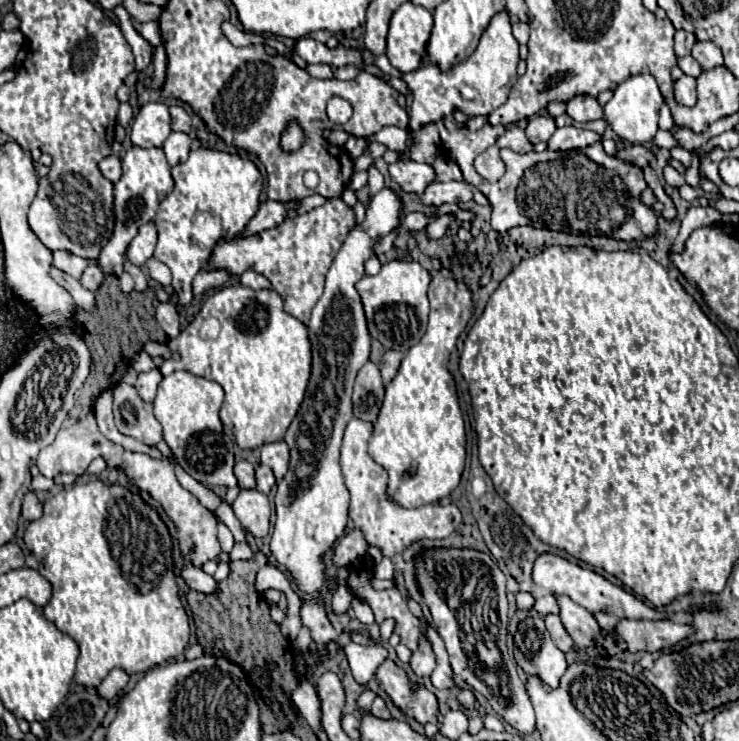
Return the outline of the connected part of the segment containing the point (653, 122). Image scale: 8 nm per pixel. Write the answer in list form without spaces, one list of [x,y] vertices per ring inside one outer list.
[[[650,74],[632,76],[614,90],[612,100],[604,106],[604,120],[622,140],[630,144],[650,142],[654,134],[658,132],[658,112],[660,112],[662,102],[664,98],[660,94],[660,88]]]

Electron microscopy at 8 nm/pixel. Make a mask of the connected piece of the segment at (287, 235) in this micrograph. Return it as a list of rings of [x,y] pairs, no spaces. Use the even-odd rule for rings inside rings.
[[[330,198],[324,206],[304,212],[296,218],[284,220],[280,226],[262,230],[254,236],[238,236],[216,244],[206,270],[228,270],[230,276],[240,276],[244,270],[254,270],[266,276],[284,300],[284,310],[298,318],[300,322],[310,320],[310,312],[324,292],[324,276],[338,254],[344,234],[354,226],[354,210],[348,208],[342,198]]]

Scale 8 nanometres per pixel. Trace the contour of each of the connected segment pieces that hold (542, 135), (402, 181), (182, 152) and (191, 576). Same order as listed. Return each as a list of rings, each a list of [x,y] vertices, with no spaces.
[[[532,116],[526,126],[526,136],[530,142],[546,142],[554,134],[554,130],[556,130],[556,126],[554,126],[552,118]]]
[[[412,160],[390,164],[390,176],[404,192],[414,194],[422,194],[426,186],[436,178],[434,168],[430,164],[418,164]]]
[[[170,132],[170,136],[164,140],[164,146],[162,146],[168,164],[176,166],[176,164],[184,162],[188,158],[190,144],[192,144],[192,138],[188,134],[184,134],[184,132]]]
[[[184,566],[180,570],[180,576],[184,578],[184,582],[196,590],[196,592],[204,592],[204,594],[214,594],[218,592],[218,586],[216,586],[216,580],[208,574],[202,572],[202,568],[196,568],[196,566]]]

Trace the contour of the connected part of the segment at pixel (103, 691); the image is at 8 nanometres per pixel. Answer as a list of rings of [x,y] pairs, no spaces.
[[[116,668],[102,680],[102,684],[96,690],[98,690],[100,698],[112,700],[116,694],[120,694],[126,688],[126,684],[128,684],[128,674],[124,670]]]

